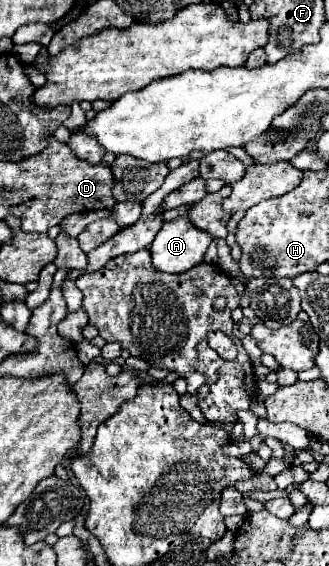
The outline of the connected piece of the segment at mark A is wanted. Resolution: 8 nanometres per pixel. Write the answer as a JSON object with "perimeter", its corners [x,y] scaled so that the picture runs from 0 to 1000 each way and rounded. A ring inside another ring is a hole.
{"perimeter":[[[565,382],[498,392],[456,435],[468,473],[486,481],[565,481],[608,463],[650,420],[602,403]]]}

